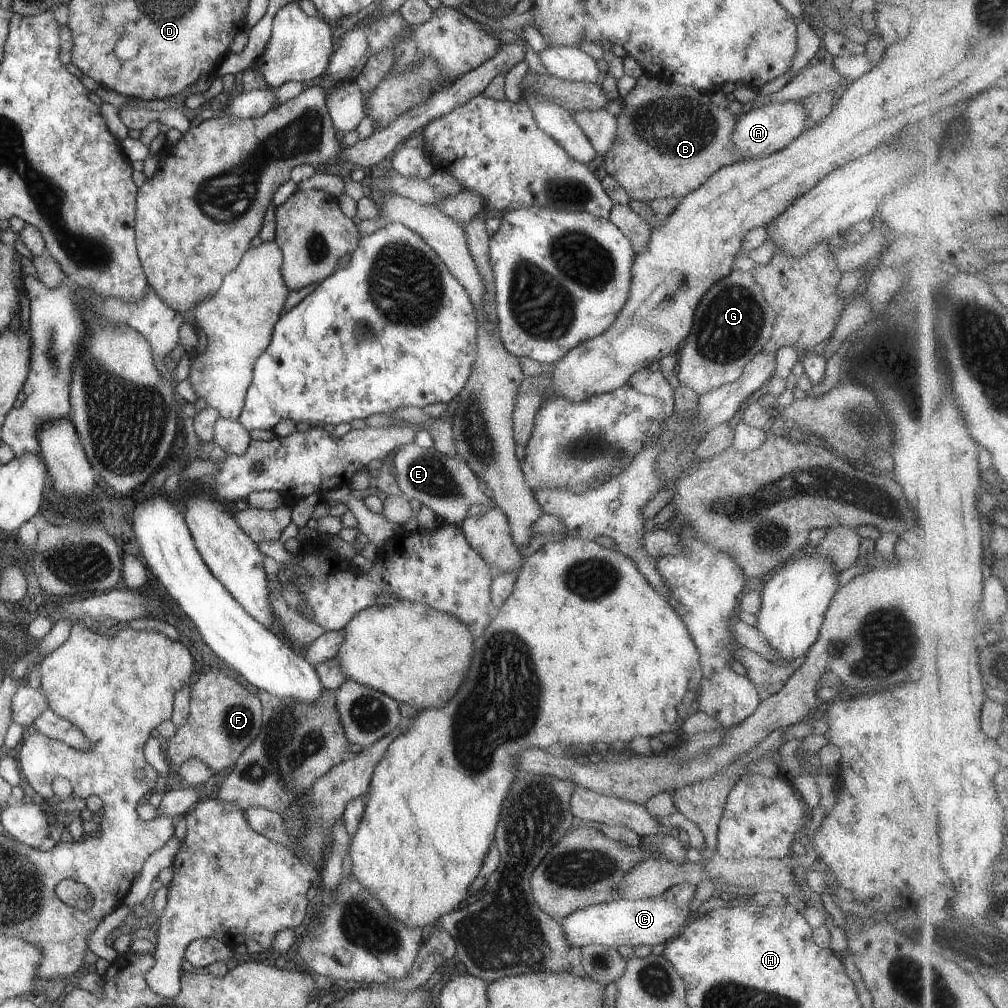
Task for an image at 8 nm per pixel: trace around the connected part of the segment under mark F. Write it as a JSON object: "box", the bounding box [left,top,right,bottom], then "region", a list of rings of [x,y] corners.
{"box":[168,672,261,780],"region":[[[207,672],[199,678],[196,674],[190,684],[187,720],[176,727],[174,735],[168,740],[168,762],[180,765],[193,757],[209,767],[214,779],[219,780],[222,770],[237,760],[261,730],[261,707],[255,689],[238,678],[227,676],[227,672]]]}

